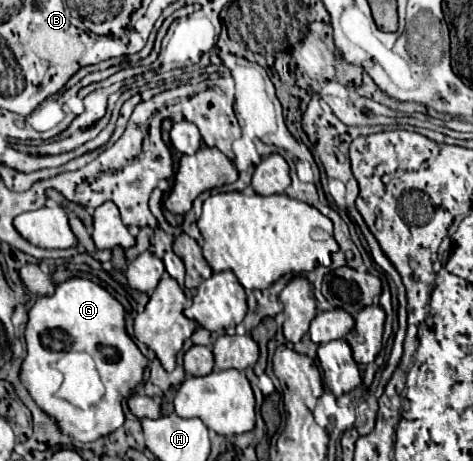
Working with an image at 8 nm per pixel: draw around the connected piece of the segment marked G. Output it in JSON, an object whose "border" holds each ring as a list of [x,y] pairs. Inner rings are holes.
{"border":[[[72,277],[56,285],[54,295],[42,295],[32,305],[24,335],[26,335],[28,355],[22,363],[20,381],[28,389],[32,399],[48,415],[56,417],[62,433],[82,443],[90,443],[96,441],[98,437],[116,431],[124,423],[122,399],[142,381],[142,373],[148,361],[126,333],[124,307],[104,287],[82,277]],[[56,329],[66,331],[66,335],[70,335],[72,341],[70,351],[86,351],[96,361],[98,373],[102,375],[102,399],[92,407],[76,407],[66,399],[60,399],[54,391],[54,383],[46,383],[46,367],[50,367],[50,363],[54,363],[54,359],[62,355],[64,347],[62,343],[58,343],[60,345],[58,349],[52,339],[52,331]]]}

